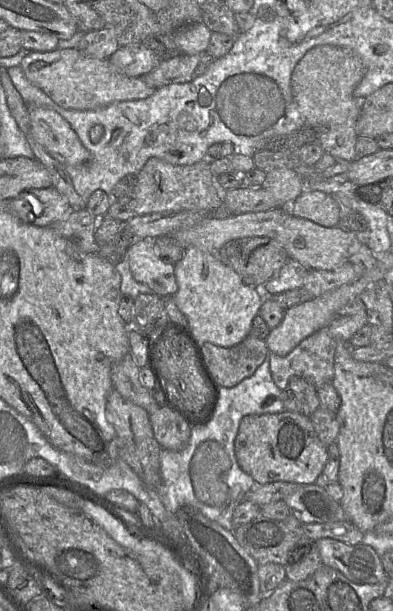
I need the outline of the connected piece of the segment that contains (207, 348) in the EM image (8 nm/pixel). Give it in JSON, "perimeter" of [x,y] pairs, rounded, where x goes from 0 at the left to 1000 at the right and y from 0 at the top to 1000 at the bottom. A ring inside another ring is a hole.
{"perimeter":[[[631,548],[593,568],[519,561],[514,576],[527,602],[560,633],[588,635],[646,612],[682,581],[672,556]]]}

